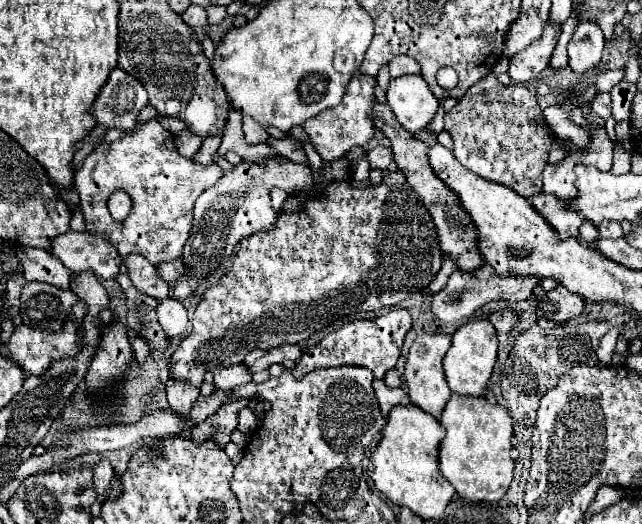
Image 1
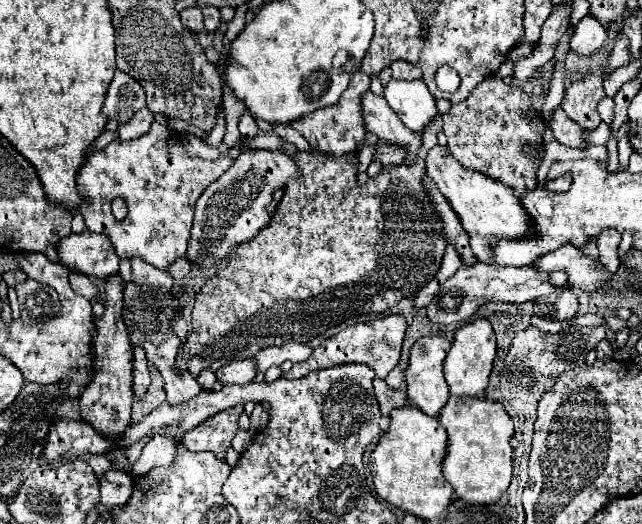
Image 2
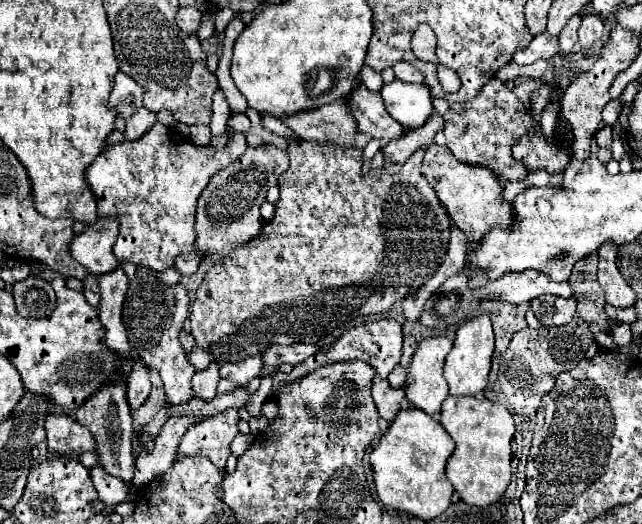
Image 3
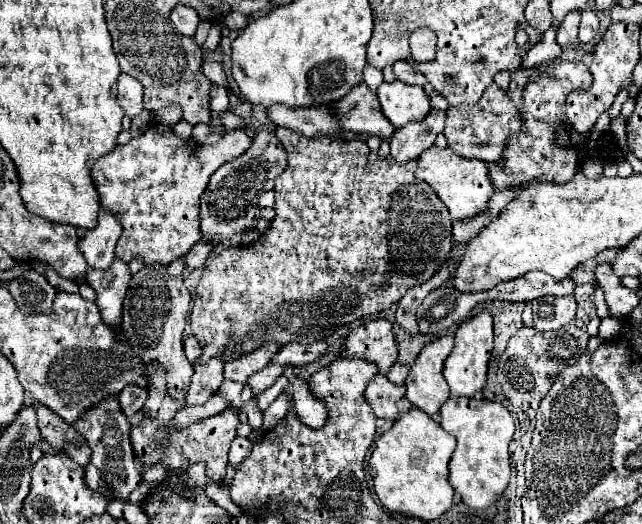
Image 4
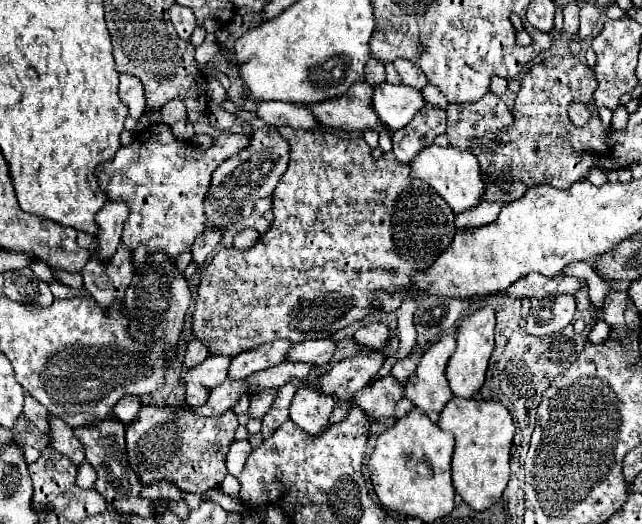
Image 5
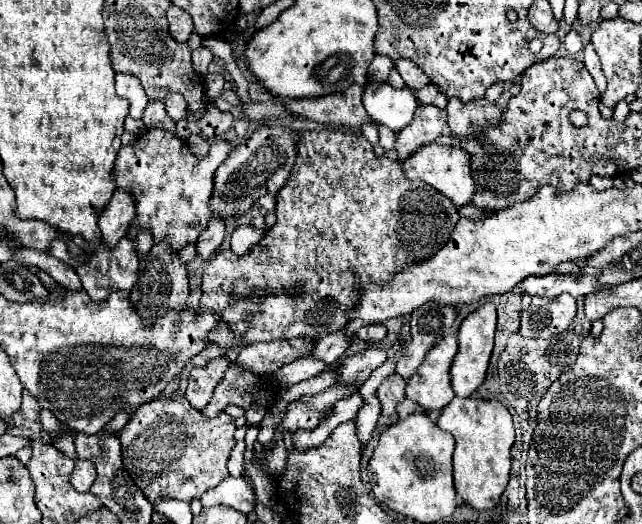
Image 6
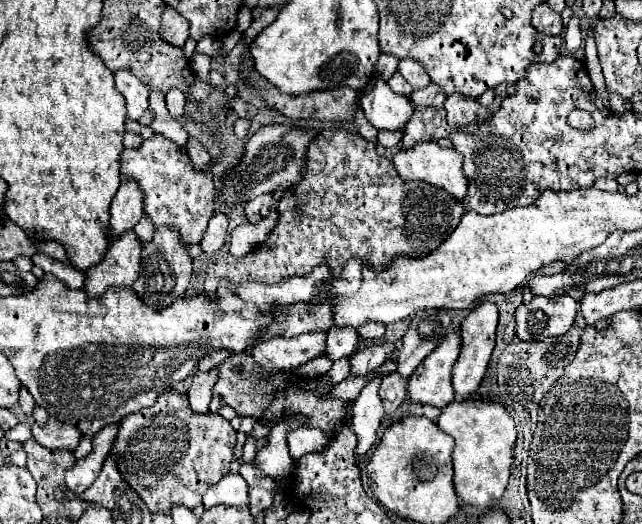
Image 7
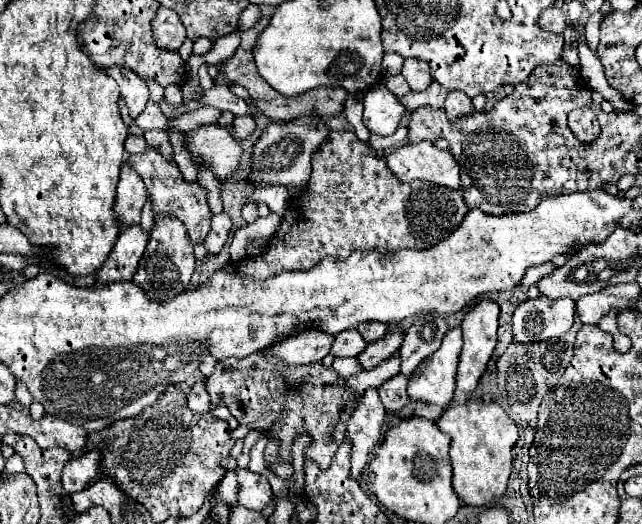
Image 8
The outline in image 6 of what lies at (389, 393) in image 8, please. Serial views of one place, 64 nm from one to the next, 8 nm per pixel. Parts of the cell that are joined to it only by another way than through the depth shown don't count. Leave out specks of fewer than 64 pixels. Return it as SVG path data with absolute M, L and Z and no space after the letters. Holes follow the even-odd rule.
M398 374L388 376L380 388L378 388L378 398L382 402L382 414L392 416L396 412L396 406L406 398L404 396L404 388L406 388L406 380Z

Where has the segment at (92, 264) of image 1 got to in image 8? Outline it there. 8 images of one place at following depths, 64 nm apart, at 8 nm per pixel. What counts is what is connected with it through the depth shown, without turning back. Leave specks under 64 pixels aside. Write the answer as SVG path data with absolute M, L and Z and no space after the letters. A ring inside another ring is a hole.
M124 162L122 172L120 172L120 182L118 182L116 206L114 206L122 226L130 226L130 224L138 224L140 222L140 212L142 212L142 206L144 206L146 198L148 198L148 192L144 188L144 182Z

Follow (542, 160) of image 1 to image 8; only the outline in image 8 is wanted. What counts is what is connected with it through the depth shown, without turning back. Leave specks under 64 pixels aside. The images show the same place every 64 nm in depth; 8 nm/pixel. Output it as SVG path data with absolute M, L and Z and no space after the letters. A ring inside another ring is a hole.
M460 90L448 92L444 110L446 110L446 114L448 114L448 120L456 120L456 118L460 118L460 116L468 116L468 114L474 112L472 100L470 100L464 92L460 92Z

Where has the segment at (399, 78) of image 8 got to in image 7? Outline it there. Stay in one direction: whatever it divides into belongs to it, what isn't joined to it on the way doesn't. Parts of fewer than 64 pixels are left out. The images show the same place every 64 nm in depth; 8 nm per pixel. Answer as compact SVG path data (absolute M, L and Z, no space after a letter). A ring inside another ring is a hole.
M396 72L396 74L388 80L388 86L392 88L392 92L402 94L402 96L410 96L410 92L412 92L412 86L402 78L400 72Z

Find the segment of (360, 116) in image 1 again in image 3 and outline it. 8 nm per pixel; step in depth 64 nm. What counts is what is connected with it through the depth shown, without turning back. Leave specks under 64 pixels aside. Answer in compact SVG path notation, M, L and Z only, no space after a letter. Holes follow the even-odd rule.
M346 98L334 100L332 104L324 104L324 108L312 108L308 112L294 112L294 114L284 114L280 116L280 120L300 138L304 140L332 140L336 144L342 146L352 146L354 144L354 136L356 136L356 120L352 118L348 106L344 104Z

